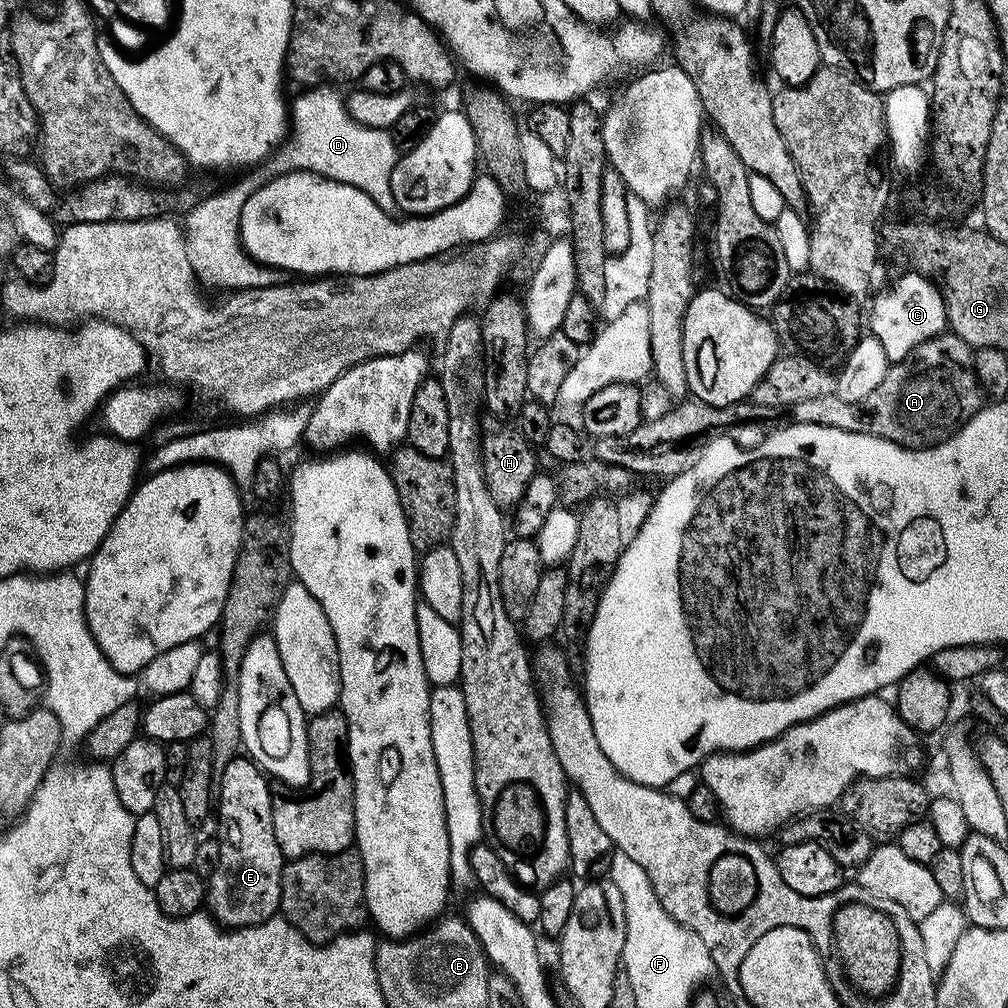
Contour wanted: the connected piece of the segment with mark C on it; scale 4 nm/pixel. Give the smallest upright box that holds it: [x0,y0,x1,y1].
[866,270,948,362]

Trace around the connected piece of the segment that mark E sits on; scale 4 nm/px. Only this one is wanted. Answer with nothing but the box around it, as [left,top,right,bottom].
[206,754,286,929]

